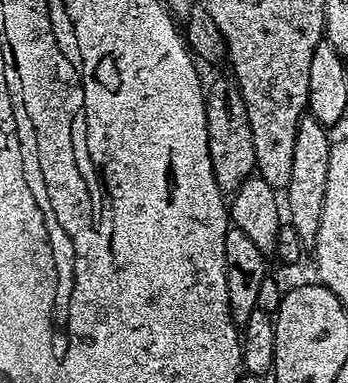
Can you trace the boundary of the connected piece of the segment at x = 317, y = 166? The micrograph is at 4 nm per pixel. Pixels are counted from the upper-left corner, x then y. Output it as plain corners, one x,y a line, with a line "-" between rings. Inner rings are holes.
308,112
302,115
296,128
296,145
292,151
292,180
288,180
284,191
284,210
288,215
288,224
296,228
296,236
300,236
303,244
313,244
320,232
320,212
324,212
324,192
328,188
328,156
332,138
329,138
327,127
320,124

